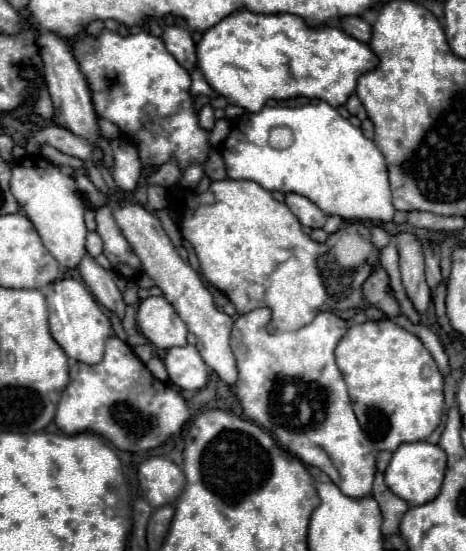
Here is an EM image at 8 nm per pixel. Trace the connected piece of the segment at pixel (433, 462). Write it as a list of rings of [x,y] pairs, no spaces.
[[[410,442],[410,444],[402,444],[392,454],[392,460],[384,472],[384,480],[386,480],[386,486],[398,498],[404,498],[412,506],[418,506],[438,496],[442,480],[444,480],[444,472],[446,472],[446,454],[438,444]]]

